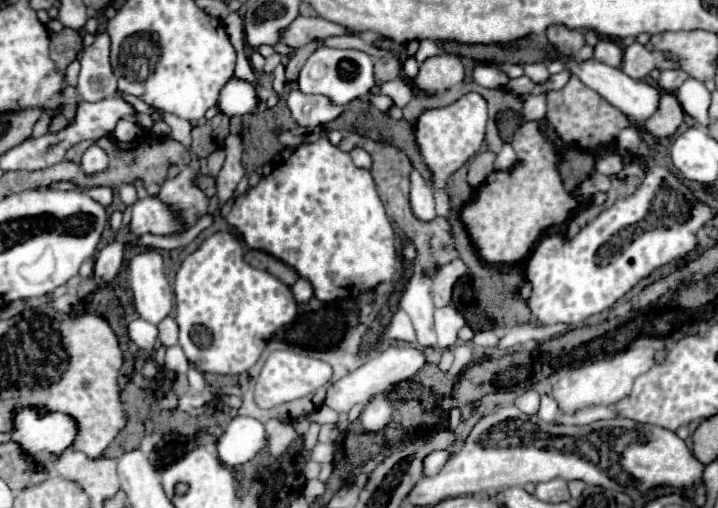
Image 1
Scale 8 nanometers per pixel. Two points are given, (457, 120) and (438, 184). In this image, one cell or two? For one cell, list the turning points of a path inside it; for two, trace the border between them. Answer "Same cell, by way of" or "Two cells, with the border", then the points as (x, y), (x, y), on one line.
Same cell, by way of (447, 153)

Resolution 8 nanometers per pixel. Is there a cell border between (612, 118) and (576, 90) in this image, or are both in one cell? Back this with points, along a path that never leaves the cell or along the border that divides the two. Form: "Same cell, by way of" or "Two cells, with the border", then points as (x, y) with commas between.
Same cell, by way of (586, 117)

